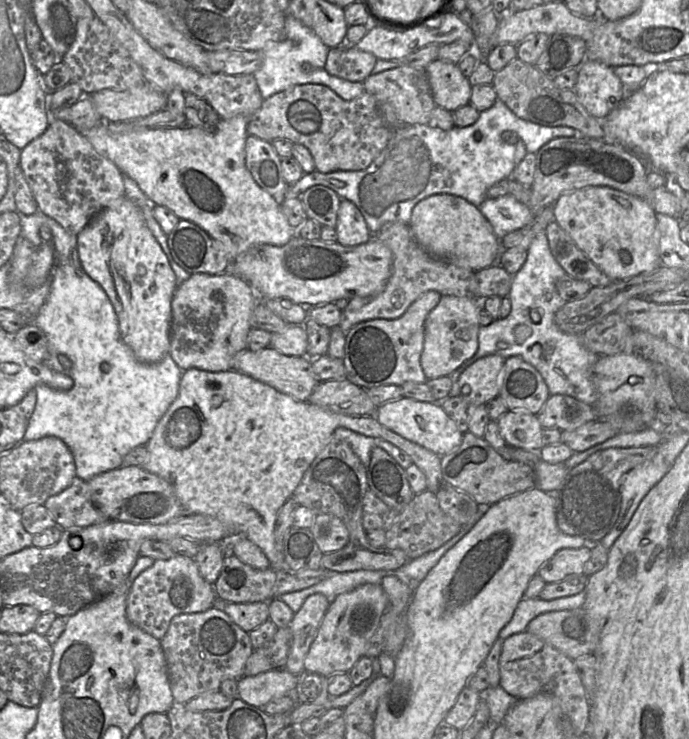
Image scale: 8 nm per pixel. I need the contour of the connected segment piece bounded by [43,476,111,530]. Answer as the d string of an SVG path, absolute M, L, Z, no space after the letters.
M79 477L62 492L49 497L43 504L61 529L87 527L107 519L94 505L88 485Z

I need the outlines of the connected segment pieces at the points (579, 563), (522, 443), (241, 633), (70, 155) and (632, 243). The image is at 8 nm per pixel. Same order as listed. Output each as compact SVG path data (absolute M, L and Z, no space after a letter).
M589 545L579 549L562 549L542 565L538 575L546 583L555 583L570 576L584 574L585 564L589 561L591 555L592 548Z
M508 410L496 422L508 446L532 452L541 450L543 427L537 415L522 410Z
M216 607L175 616L161 639L161 646L174 701L183 704L200 694L219 691L226 679L242 678L246 662L254 650L249 633Z
M50 119L45 132L21 150L20 168L35 198L38 210L75 235L111 202L126 197L123 174L115 164L100 155L88 139L74 127L58 119Z
M590 186L561 195L553 208L554 220L613 281L650 273L661 265L657 214L642 198L607 186Z

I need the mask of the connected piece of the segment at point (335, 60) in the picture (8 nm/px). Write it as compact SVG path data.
M350 44L331 48L328 52L326 70L334 76L351 82L364 82L372 74L378 58Z

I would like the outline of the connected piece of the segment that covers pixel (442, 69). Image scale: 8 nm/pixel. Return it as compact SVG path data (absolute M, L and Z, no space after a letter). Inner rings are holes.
M435 59L426 66L425 71L436 106L455 112L470 104L472 86L457 64Z

